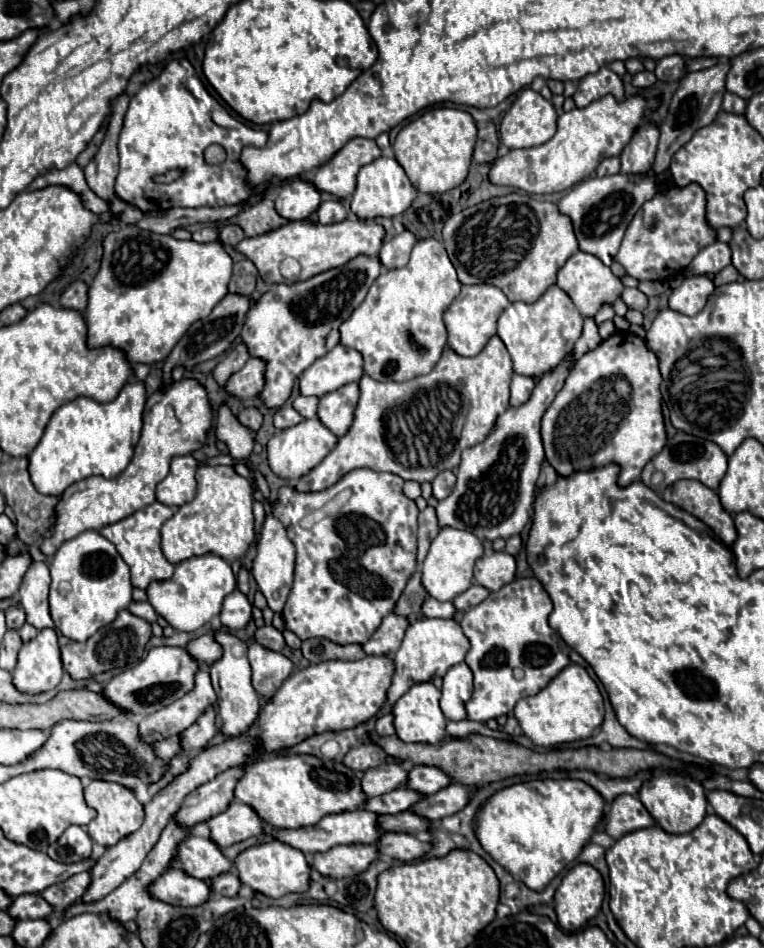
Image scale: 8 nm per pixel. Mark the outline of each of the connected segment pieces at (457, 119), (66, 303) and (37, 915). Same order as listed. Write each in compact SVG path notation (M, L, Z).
M453 107L429 109L411 123L407 123L395 143L395 159L405 169L411 185L421 193L445 193L459 187L471 165L473 147L477 141L477 127L467 111Z
M75 281L71 283L65 293L61 295L61 305L67 309L77 309L77 311L85 311L87 309L87 291L89 287L83 281Z
M19 895L7 911L15 919L45 919L53 913L53 907L41 895Z

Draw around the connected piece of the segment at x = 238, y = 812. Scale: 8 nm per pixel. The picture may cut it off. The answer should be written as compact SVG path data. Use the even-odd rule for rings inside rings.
M233 801L227 811L215 815L207 821L211 827L211 839L219 847L229 847L249 837L261 835L265 821L257 815L257 811L241 801Z

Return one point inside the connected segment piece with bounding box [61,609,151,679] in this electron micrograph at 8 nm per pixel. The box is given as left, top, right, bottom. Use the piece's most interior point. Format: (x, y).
(122, 643)

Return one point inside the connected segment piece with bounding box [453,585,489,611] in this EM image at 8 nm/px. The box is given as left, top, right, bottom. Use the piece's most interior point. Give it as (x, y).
(475, 594)

